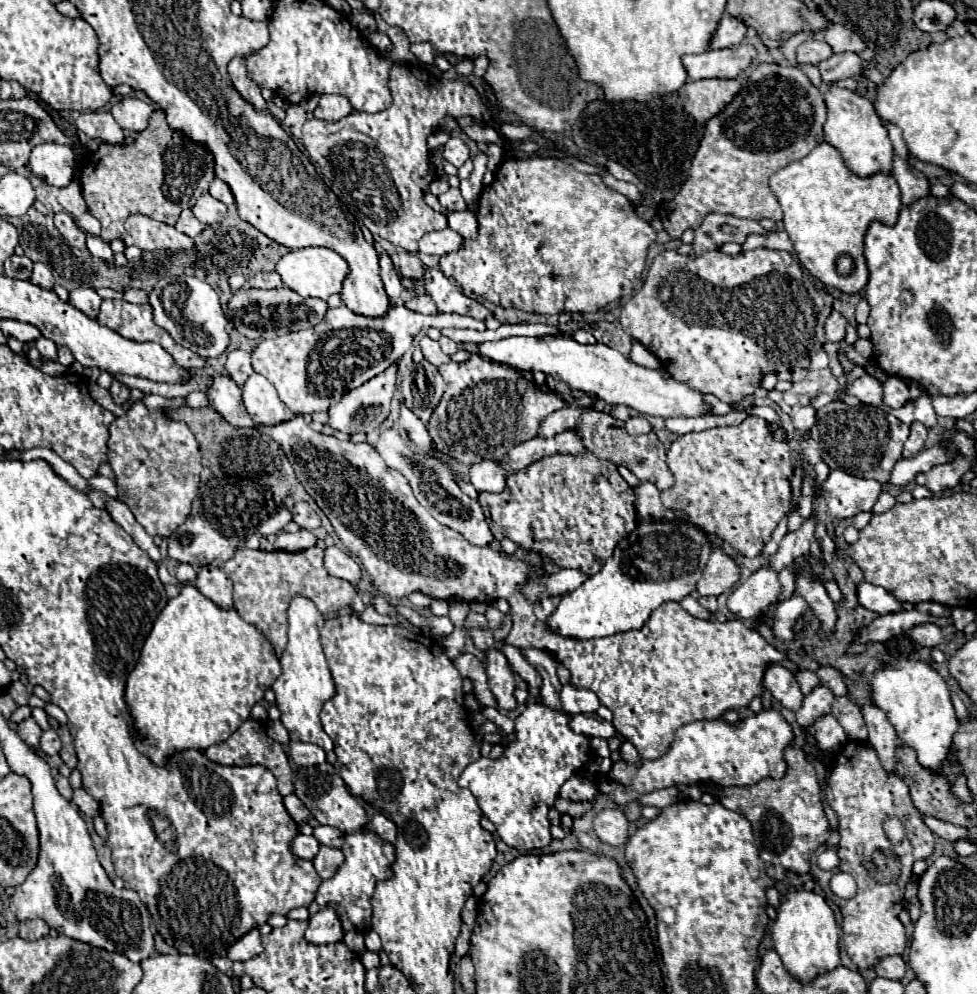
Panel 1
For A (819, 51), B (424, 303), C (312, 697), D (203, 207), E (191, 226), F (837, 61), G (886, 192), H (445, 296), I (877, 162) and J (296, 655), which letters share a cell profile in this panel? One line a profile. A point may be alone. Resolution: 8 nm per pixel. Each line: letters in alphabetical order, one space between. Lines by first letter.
A
B
C J
D
E
F
G
H
I

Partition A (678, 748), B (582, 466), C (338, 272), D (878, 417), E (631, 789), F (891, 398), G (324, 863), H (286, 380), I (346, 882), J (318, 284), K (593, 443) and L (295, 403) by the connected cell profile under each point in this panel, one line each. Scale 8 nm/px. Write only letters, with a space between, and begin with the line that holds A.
A E
B
C J
D
F
G
H L
I
K

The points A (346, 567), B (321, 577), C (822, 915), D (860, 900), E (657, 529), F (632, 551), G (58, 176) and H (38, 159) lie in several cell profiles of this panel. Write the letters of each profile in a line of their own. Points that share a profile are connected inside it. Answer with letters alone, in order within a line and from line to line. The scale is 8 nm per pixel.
A
B
C
D
E F
G H

